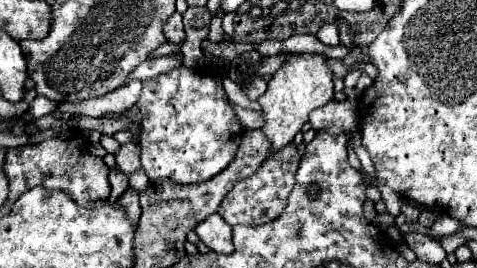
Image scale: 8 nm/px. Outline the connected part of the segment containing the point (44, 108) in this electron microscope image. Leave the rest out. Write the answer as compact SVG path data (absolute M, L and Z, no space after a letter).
M37 96L29 108L29 114L33 114L35 118L41 118L45 114L53 114L57 110L57 106L59 106L59 102L53 102L45 96Z

